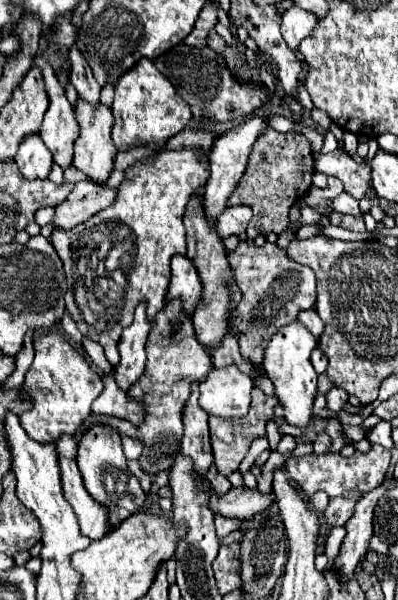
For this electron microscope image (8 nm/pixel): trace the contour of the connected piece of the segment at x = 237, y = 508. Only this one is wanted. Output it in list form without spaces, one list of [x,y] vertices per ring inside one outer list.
[[[231,487],[227,495],[217,497],[211,493],[211,509],[215,513],[221,513],[225,517],[249,517],[253,513],[265,511],[275,503],[273,493],[259,493],[259,489],[249,489],[249,487]]]

